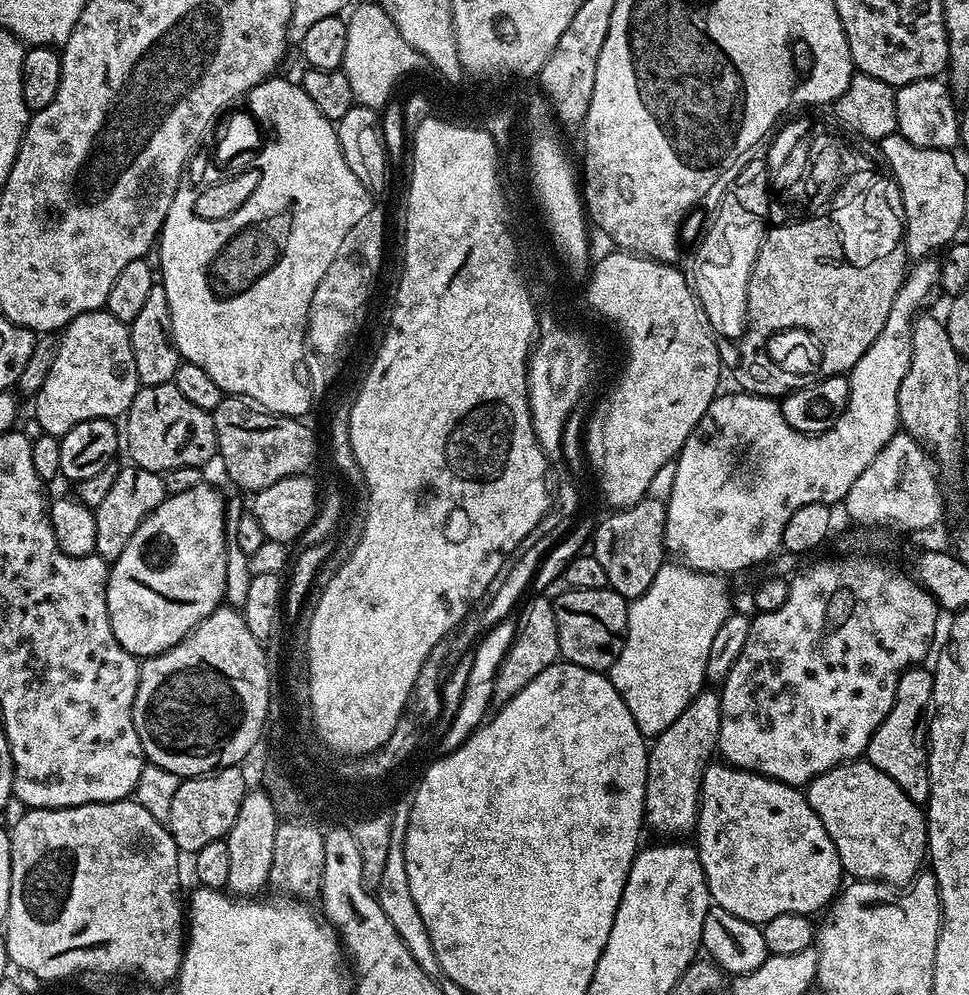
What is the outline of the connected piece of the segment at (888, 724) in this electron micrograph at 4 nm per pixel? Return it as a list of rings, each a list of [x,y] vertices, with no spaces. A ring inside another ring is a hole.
[[[924,666],[907,668],[898,678],[898,686],[894,694],[894,706],[890,714],[874,730],[868,743],[866,759],[886,778],[894,778],[898,786],[918,805],[927,805],[930,794],[930,774],[928,773],[928,722],[933,709],[934,678]]]

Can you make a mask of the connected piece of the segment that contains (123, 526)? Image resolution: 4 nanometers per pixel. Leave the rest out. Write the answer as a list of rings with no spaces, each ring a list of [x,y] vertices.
[[[122,470],[118,478],[114,478],[114,486],[106,494],[102,506],[95,508],[94,518],[96,543],[95,555],[101,556],[109,562],[116,560],[122,550],[126,550],[126,542],[130,542],[130,534],[138,530],[143,520],[153,512],[168,495],[164,485],[164,477],[159,472],[146,472],[143,470]]]

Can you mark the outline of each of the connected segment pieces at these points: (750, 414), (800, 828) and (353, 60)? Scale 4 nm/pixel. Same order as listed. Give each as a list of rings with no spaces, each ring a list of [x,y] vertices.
[[[935,259],[915,261],[909,267],[904,285],[890,306],[886,326],[882,326],[878,338],[858,358],[848,376],[848,405],[838,422],[824,432],[809,434],[794,430],[786,422],[780,409],[780,400],[772,396],[761,396],[743,390],[736,390],[733,396],[717,395],[706,414],[700,419],[700,426],[686,438],[679,456],[676,457],[678,475],[674,478],[674,490],[666,502],[666,534],[664,546],[673,557],[683,563],[699,568],[702,572],[729,574],[752,568],[763,560],[771,561],[782,548],[782,530],[790,522],[794,510],[811,504],[836,506],[844,495],[858,482],[858,474],[874,462],[874,458],[898,434],[898,386],[910,370],[912,353],[912,323],[921,315],[924,303],[940,287],[940,265]]]
[[[709,763],[700,783],[700,814],[696,817],[695,836],[694,847],[706,874],[711,903],[730,910],[734,918],[762,926],[770,922],[770,918],[787,912],[808,916],[819,908],[827,909],[841,891],[838,850],[799,787],[734,768],[731,764]]]
[[[380,2],[360,4],[352,13],[347,13],[346,19],[348,29],[346,30],[346,54],[342,71],[346,74],[346,78],[350,78],[350,90],[354,90],[356,104],[377,110],[383,109],[393,99],[392,91],[395,90],[396,83],[407,72],[414,71],[419,64],[422,64],[421,54],[402,38],[397,26],[391,21],[390,14],[386,12]]]

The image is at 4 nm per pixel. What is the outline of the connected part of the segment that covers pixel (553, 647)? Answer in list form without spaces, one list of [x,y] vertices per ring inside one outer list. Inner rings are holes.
[[[536,594],[528,605],[525,603],[515,617],[516,633],[510,642],[510,650],[506,650],[506,658],[502,658],[498,674],[494,678],[494,694],[492,695],[492,708],[499,710],[510,702],[510,698],[517,696],[542,670],[561,659],[558,646],[558,622],[554,614],[552,600],[547,595]],[[525,607],[525,608],[524,608]],[[524,608],[524,609],[523,609]]]

